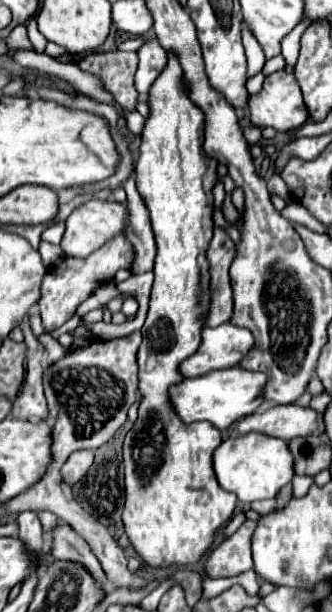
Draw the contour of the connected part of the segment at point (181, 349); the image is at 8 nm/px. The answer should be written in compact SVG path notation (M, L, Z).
M167 52L167 66L165 70L159 74L159 78L153 82L151 90L149 90L149 116L145 120L143 132L141 132L141 146L139 146L139 160L135 164L135 180L137 180L137 190L141 194L141 198L145 200L145 206L149 208L149 216L151 216L151 224L153 224L153 234L155 234L155 242L157 242L157 258L155 258L155 282L153 282L153 290L151 290L151 302L149 302L149 314L147 320L143 324L143 344L139 348L137 354L137 364L139 364L139 394L141 394L141 404L139 404L139 418L133 424L133 428L127 432L125 442L123 442L123 464L125 464L125 508L123 508L123 524L125 524L125 532L133 544L133 548L137 550L137 554L153 568L165 568L171 564L177 566L189 566L199 562L199 558L209 550L211 542L213 542L213 534L231 518L233 510L235 510L235 502L237 496L233 496L231 492L225 492L219 484L217 478L213 476L213 452L217 450L217 446L221 444L221 432L217 428L213 428L213 424L209 422L193 422L193 424L185 424L171 400L169 400L169 388L183 382L185 376L179 370L179 364L193 356L193 352L197 352L197 348L201 346L201 332L205 328L205 308L209 308L209 260L205 258L205 248L209 248L209 240L213 236L213 186L217 184L217 166L219 162L213 160L205 150L203 150L203 134L205 134L205 116L201 112L201 108L197 108L197 104L193 104L193 100L189 98L189 88L183 80L183 68L177 60L177 56L173 56L171 52Z

